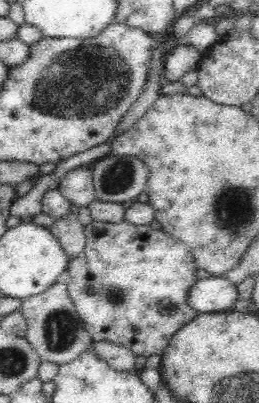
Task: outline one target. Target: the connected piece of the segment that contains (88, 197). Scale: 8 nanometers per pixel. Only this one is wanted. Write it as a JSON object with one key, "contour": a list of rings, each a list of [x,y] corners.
{"contour":[[[82,166],[69,171],[63,177],[58,189],[75,209],[88,206],[96,199],[92,183],[92,169],[89,169],[88,166]]]}

